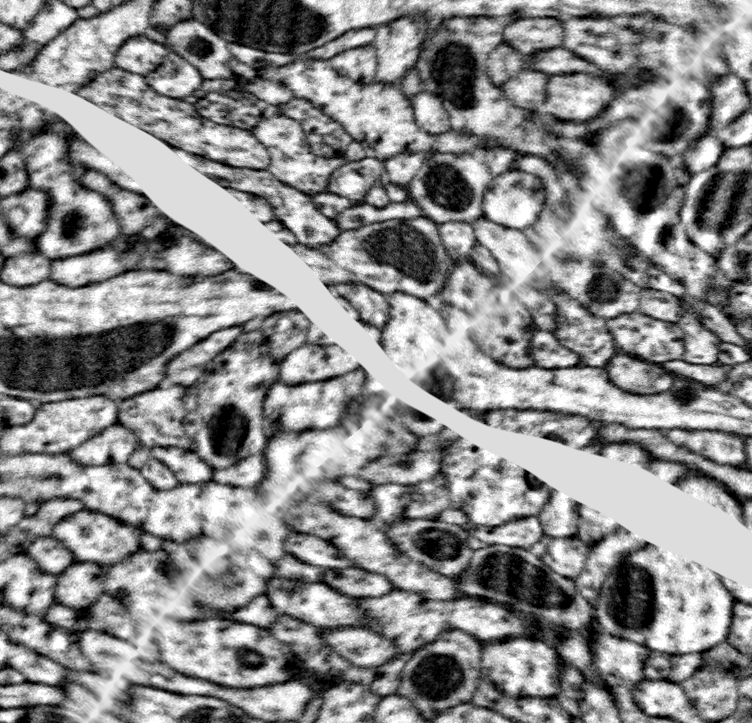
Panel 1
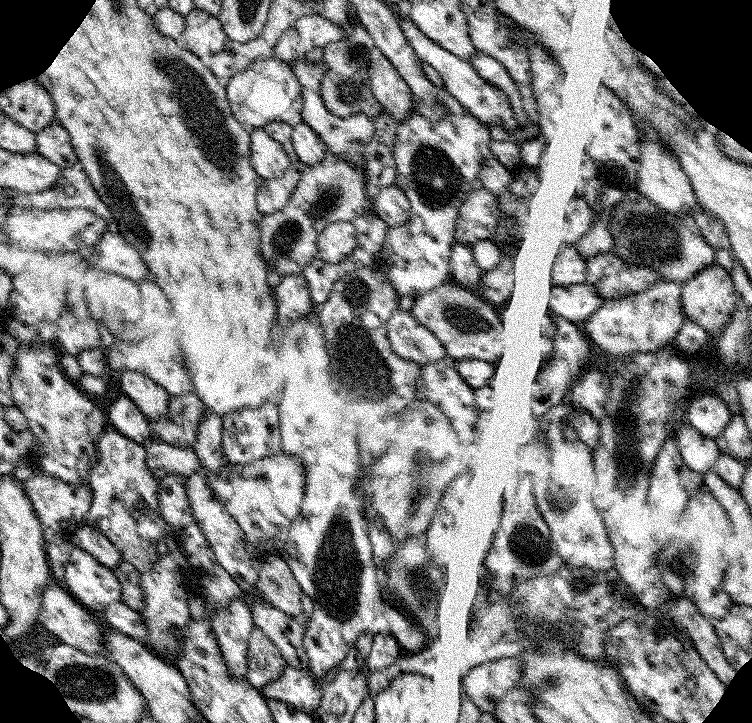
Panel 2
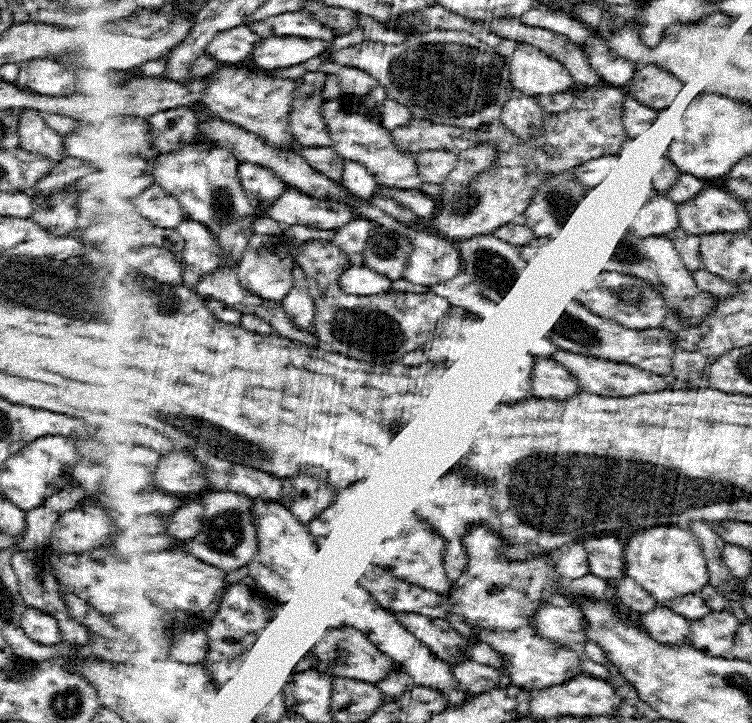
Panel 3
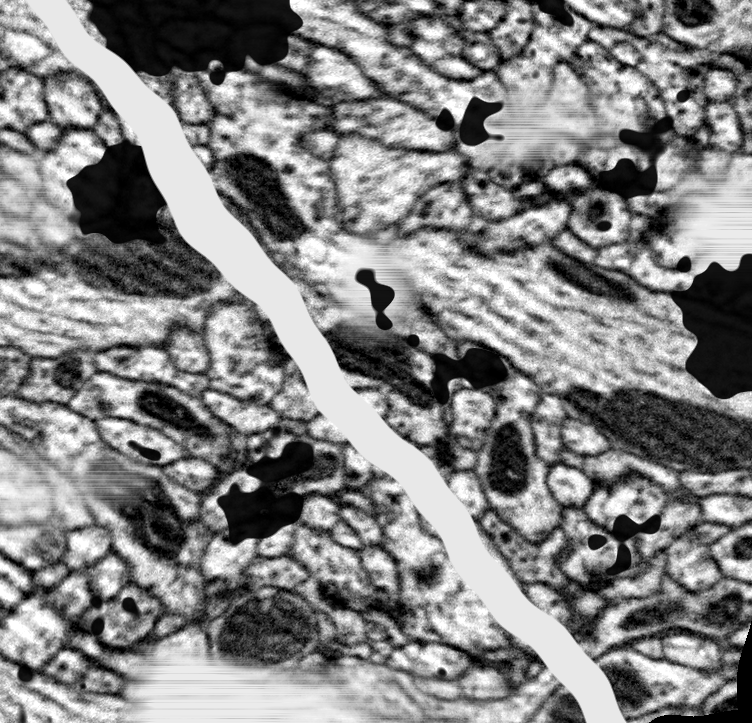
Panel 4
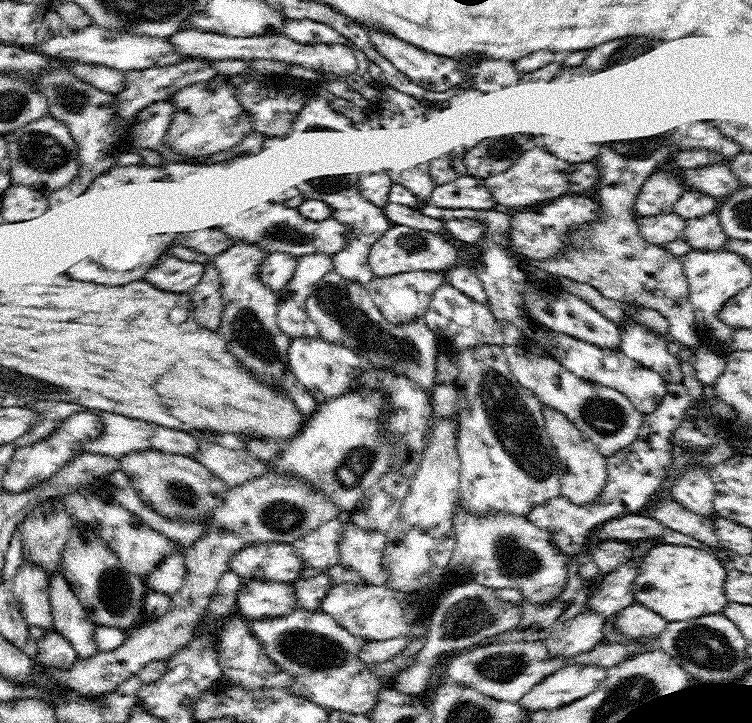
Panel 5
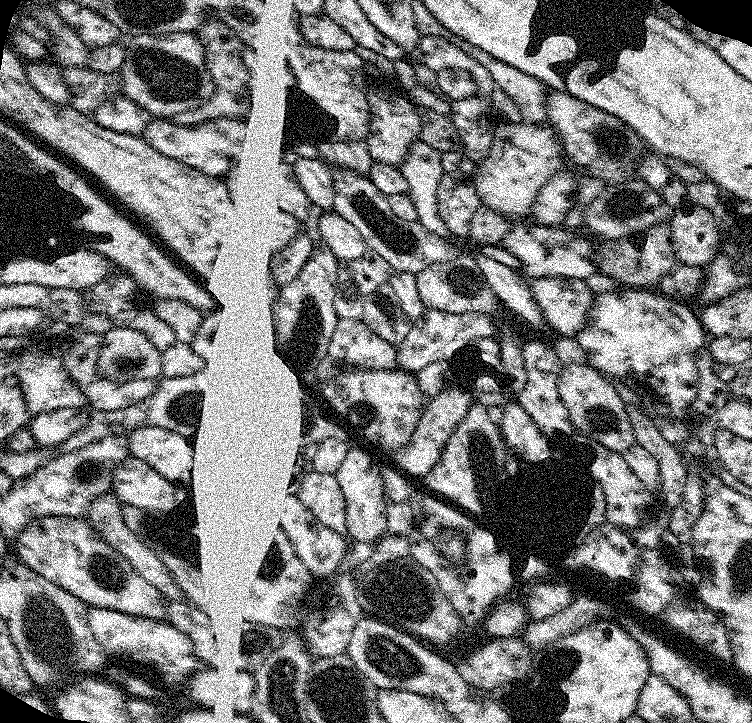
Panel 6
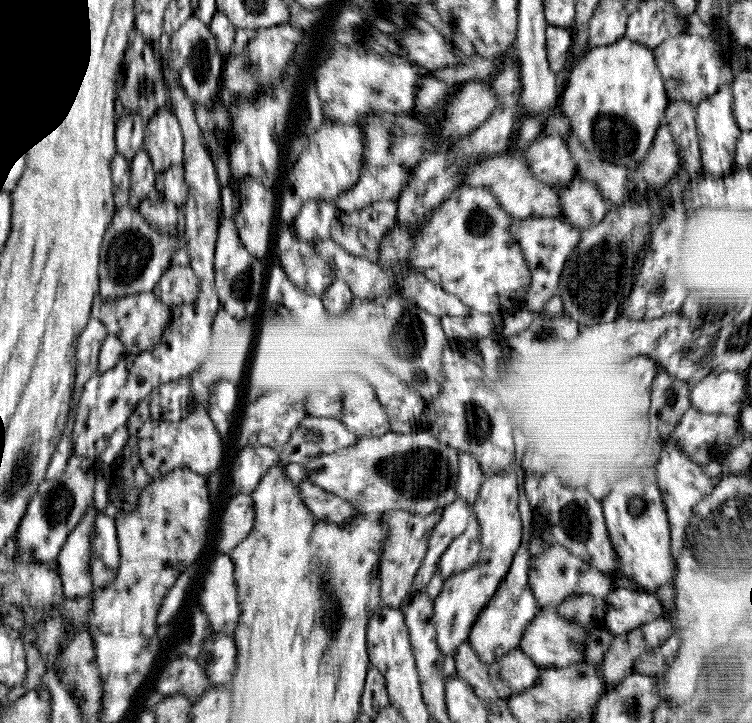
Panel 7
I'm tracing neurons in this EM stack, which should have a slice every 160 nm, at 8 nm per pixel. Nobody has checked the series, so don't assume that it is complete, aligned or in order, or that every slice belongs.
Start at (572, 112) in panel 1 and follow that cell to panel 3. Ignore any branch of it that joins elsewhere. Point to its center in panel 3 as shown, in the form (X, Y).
(533, 72)

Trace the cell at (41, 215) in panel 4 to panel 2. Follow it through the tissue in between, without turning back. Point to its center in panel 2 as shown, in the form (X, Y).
(484, 686)

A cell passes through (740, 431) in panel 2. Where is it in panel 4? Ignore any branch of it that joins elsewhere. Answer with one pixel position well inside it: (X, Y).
(74, 594)

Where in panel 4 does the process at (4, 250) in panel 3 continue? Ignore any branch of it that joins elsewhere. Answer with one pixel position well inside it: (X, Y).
(741, 480)

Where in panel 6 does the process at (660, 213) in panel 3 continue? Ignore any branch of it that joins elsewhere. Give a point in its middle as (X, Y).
(735, 352)

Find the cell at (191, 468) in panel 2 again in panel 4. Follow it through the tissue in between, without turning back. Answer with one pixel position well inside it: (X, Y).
(555, 31)

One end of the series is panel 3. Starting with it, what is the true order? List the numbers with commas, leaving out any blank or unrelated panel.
3, 4, 2, 5, 6, 7, 1

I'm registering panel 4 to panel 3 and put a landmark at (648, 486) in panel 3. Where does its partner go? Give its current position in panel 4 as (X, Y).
(107, 266)

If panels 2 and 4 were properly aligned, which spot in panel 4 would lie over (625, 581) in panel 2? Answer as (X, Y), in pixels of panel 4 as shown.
(43, 396)

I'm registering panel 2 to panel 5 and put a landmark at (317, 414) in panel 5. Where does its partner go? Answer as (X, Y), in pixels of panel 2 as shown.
(259, 330)

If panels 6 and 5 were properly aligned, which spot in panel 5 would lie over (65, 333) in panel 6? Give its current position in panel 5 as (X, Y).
(81, 464)

